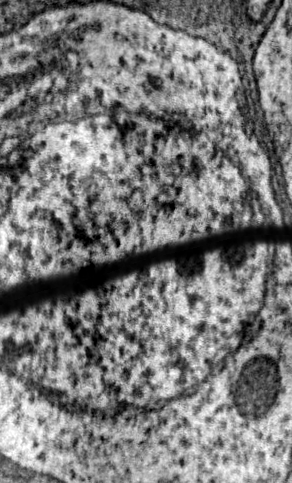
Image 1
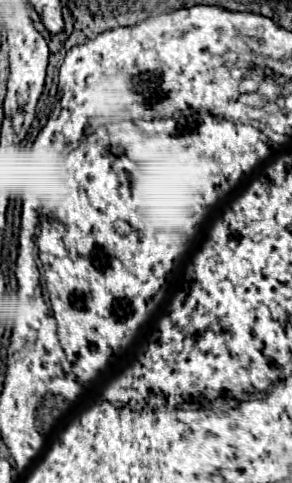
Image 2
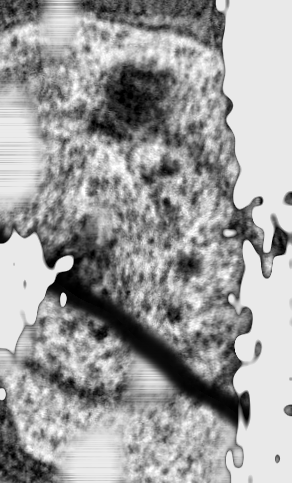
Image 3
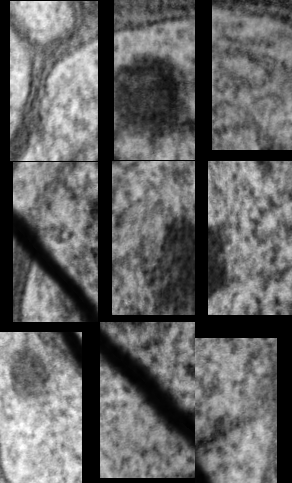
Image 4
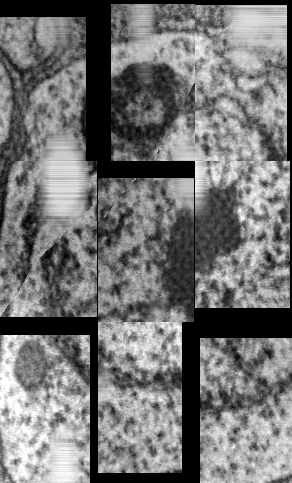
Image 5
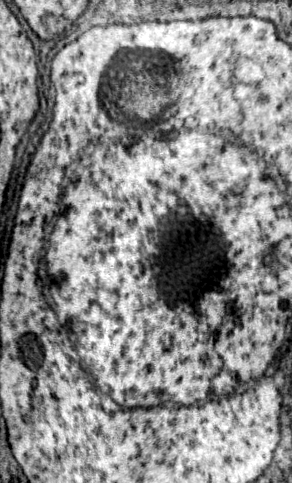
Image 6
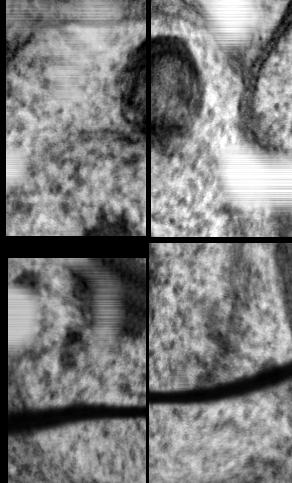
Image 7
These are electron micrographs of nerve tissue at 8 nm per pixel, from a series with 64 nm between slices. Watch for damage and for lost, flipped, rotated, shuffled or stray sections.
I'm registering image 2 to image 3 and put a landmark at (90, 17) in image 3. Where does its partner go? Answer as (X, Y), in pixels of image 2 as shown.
(198, 17)

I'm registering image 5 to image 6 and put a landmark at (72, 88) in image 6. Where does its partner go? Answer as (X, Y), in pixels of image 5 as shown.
(51, 122)

